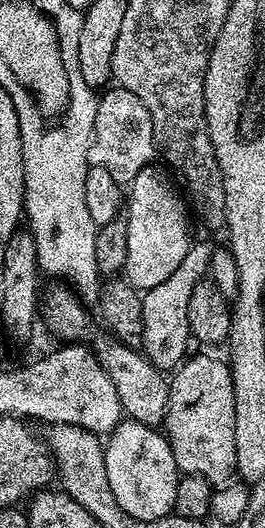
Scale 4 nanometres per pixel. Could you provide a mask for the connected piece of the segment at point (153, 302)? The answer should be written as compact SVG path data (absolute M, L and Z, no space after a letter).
M191 244L184 261L176 271L173 271L164 283L159 283L142 293L144 335L141 352L157 369L173 371L187 356L186 344L191 344L192 341L188 327L188 299L192 299L192 287L196 287L196 283L200 283L207 276L211 252L211 246Z

